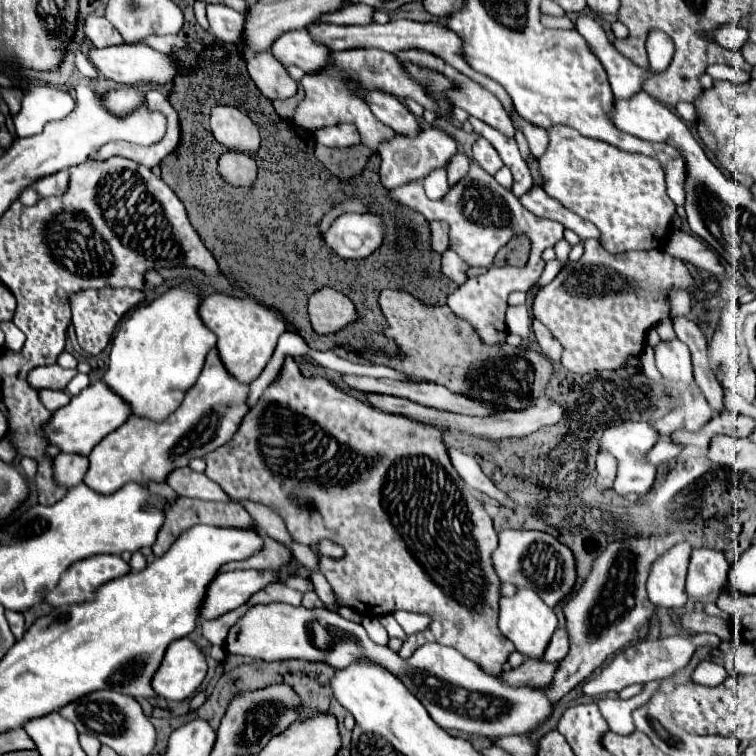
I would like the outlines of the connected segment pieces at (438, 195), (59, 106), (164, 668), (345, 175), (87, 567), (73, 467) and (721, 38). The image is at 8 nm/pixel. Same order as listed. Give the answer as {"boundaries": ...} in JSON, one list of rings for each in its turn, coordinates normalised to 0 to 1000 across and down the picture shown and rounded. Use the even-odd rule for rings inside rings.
{"boundaries":[[[[573,225],[562,238],[560,238],[560,246],[562,246],[562,254],[567,262],[573,265],[583,265],[591,251],[594,251],[594,243],[591,243],[591,228],[589,225]]],[[[30,111],[28,122],[28,146],[17,153],[25,183],[54,175],[62,161],[83,159],[99,143],[99,135],[89,122],[62,111]]],[[[239,844],[224,852],[213,881],[200,897],[200,910],[224,929],[239,929],[266,907],[271,892],[274,876],[269,862],[250,844]]],[[[480,190],[464,193],[464,196],[419,193],[417,206],[422,214],[427,214],[427,220],[435,228],[443,228],[448,233],[448,238],[462,238],[462,235],[478,230],[491,201]]],[[[131,733],[112,738],[91,749],[81,761],[78,775],[65,783],[60,796],[70,804],[81,799],[112,796],[123,791],[128,775],[165,762],[173,757],[173,749],[160,735]]],[[[78,601],[70,606],[70,635],[75,635],[75,640],[83,646],[94,646],[94,643],[107,640],[112,624],[115,624],[115,606],[112,603]]],[[[959,32],[959,34],[948,37],[948,42],[943,42],[940,50],[948,53],[948,58],[975,69],[991,53],[991,42],[985,37],[980,37],[980,34],[975,34],[975,32]]]]}

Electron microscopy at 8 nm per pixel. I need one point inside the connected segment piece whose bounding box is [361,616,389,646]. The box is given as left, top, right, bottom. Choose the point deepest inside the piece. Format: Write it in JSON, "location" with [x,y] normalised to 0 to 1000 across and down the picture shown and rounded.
{"location":[497,836]}

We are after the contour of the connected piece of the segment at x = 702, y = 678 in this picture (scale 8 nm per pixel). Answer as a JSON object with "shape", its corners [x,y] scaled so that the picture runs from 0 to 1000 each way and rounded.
{"shape":[[[933,873],[933,876],[927,876],[927,878],[919,884],[919,889],[917,889],[917,894],[914,894],[914,902],[930,905],[930,907],[948,907],[948,905],[954,905],[959,897],[962,897],[962,886],[959,886],[956,881]]]}

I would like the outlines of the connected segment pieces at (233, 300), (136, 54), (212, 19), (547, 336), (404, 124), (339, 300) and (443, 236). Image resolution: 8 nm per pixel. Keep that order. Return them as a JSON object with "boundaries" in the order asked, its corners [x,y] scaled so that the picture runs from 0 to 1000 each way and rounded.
{"boundaries":[[[[295,386],[276,389],[263,402],[263,421],[271,426],[271,431],[287,442],[287,463],[295,484],[300,492],[316,505],[316,508],[332,508],[353,484],[358,476],[358,468],[366,458],[369,444],[377,439],[377,423],[356,410],[353,405],[345,405],[343,399],[321,392],[303,392]]],[[[157,58],[157,61],[142,61],[142,63],[120,63],[118,66],[118,82],[128,90],[131,98],[139,103],[155,108],[155,111],[221,111],[234,101],[234,90],[221,71],[213,71],[192,58]]],[[[274,5],[276,42],[300,58],[316,58],[321,42],[321,21],[298,5]]],[[[705,423],[705,442],[710,447],[710,455],[716,460],[716,466],[729,476],[729,479],[739,479],[742,476],[742,468],[745,468],[745,460],[739,455],[739,450],[713,426],[713,423]]],[[[485,122],[483,130],[488,135],[493,153],[504,159],[509,167],[520,169],[525,177],[549,183],[557,175],[552,156],[541,148],[541,143],[528,130],[509,122]]],[[[427,381],[409,394],[409,421],[417,439],[435,442],[467,426],[470,407],[456,407],[456,392],[451,386]]],[[[570,294],[570,323],[573,331],[591,331],[594,317],[591,317],[591,296],[589,294]]]]}

